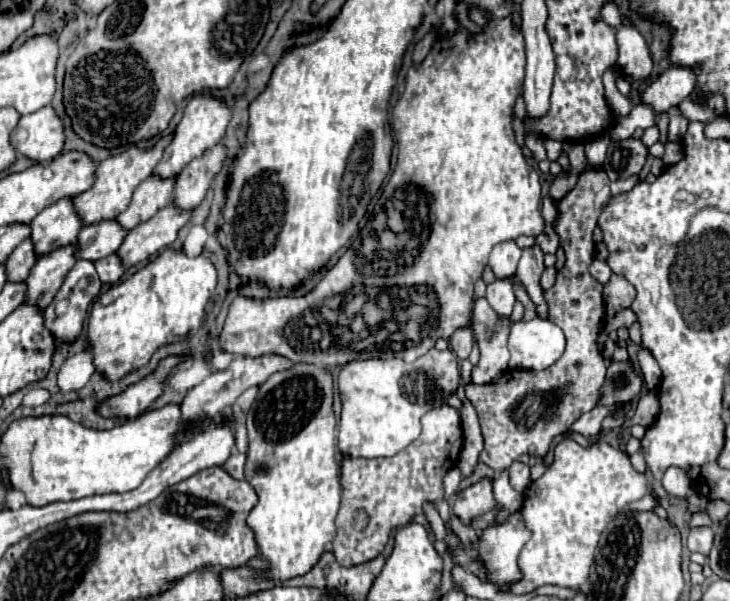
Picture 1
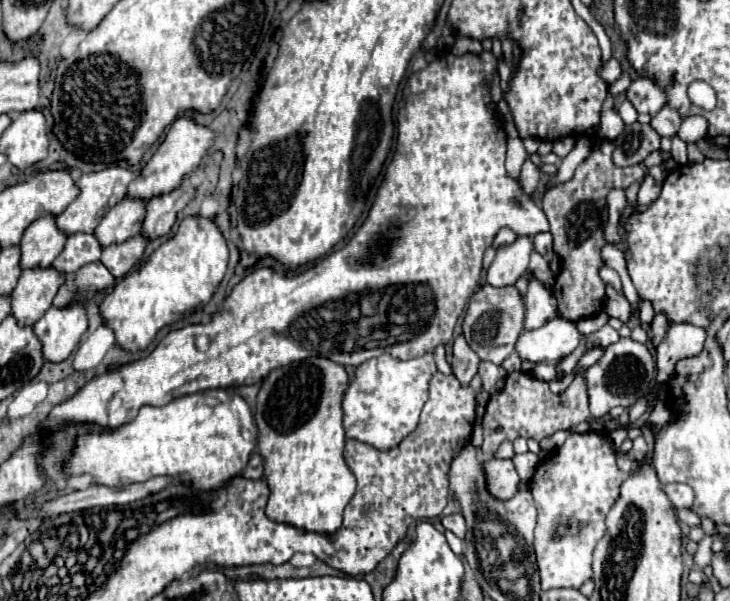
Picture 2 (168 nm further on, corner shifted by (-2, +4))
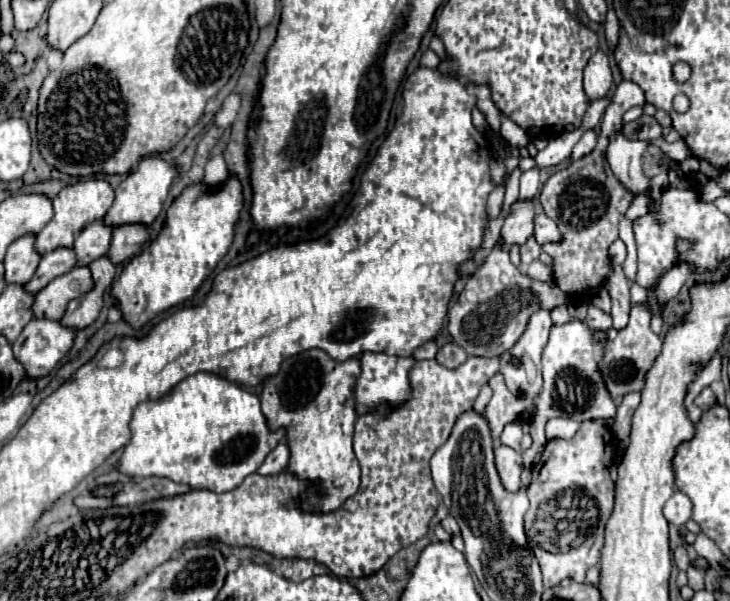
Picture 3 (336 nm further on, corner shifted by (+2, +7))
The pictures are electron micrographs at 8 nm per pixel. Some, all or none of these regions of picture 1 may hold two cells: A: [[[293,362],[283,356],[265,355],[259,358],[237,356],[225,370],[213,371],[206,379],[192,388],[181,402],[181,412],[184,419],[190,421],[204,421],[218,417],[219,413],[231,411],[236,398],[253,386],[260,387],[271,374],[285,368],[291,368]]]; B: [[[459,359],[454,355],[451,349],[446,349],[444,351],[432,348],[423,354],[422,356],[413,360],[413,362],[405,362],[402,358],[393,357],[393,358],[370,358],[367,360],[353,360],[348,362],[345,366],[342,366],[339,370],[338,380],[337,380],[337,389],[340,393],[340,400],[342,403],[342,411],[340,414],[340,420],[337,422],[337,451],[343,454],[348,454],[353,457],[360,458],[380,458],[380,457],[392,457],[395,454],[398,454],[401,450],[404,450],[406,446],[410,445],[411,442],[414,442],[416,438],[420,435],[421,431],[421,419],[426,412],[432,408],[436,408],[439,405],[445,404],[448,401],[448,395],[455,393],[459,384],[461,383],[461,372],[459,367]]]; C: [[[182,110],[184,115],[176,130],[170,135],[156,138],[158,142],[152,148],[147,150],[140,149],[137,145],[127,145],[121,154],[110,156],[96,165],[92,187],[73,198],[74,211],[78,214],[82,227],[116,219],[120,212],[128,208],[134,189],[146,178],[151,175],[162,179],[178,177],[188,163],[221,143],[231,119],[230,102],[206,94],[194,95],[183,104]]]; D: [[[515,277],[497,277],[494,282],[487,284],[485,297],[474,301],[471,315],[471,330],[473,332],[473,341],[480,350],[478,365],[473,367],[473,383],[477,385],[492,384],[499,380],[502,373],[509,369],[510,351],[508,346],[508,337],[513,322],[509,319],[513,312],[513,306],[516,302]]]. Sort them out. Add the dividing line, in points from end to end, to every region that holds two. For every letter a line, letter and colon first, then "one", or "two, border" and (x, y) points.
A: one
B: one
C: two, border (172, 134), (171, 140), (153, 168), (153, 174)
D: two, border (485, 297), (489, 305), (499, 315), (508, 317)

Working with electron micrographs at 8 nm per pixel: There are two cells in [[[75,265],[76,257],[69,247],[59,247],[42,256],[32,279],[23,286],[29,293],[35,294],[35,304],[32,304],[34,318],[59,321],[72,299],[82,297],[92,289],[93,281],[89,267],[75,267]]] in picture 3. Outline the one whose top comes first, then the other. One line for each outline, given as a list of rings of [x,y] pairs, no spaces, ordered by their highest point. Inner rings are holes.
[[[59,247],[54,249],[51,253],[42,256],[32,279],[25,283],[23,287],[29,293],[38,293],[53,279],[74,269],[75,265],[76,257],[72,248]]]
[[[74,267],[74,269],[56,277],[44,289],[35,293],[35,304],[32,304],[34,318],[47,318],[59,321],[64,316],[68,303],[72,299],[84,296],[93,287],[89,267]]]

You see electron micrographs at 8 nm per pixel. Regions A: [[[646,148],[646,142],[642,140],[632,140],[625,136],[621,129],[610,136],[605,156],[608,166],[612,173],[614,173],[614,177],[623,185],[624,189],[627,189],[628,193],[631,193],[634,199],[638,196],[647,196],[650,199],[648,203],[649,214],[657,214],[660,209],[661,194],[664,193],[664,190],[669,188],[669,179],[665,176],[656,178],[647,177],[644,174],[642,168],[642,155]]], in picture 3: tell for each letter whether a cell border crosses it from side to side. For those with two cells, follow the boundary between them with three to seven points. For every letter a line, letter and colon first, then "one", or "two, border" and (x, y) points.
A: one

